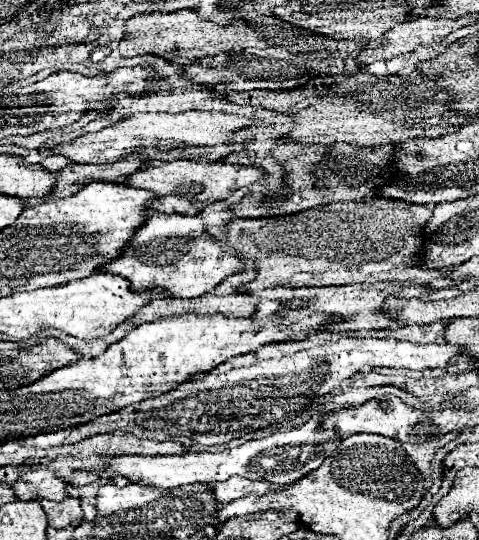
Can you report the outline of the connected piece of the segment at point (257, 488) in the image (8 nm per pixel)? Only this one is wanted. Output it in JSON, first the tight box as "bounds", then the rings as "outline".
{"bounds":[214,476,280,506],"outline":[[[232,476],[224,482],[216,482],[214,484],[214,498],[218,502],[218,506],[226,504],[228,500],[236,500],[244,494],[256,492],[256,494],[266,494],[268,490],[276,490],[280,486],[270,484],[270,482],[254,482],[254,480],[244,480],[240,476]]]}

